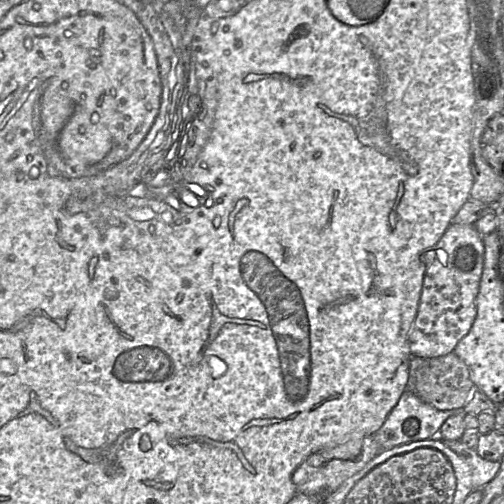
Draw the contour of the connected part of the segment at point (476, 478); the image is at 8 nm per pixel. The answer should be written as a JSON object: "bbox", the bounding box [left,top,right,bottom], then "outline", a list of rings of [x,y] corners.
{"bbox":[443,440,499,490],"outline":[[[443,440],[443,443],[470,466],[473,490],[481,490],[498,473],[499,461],[489,461],[482,458],[476,449],[469,448],[460,440]]]}

